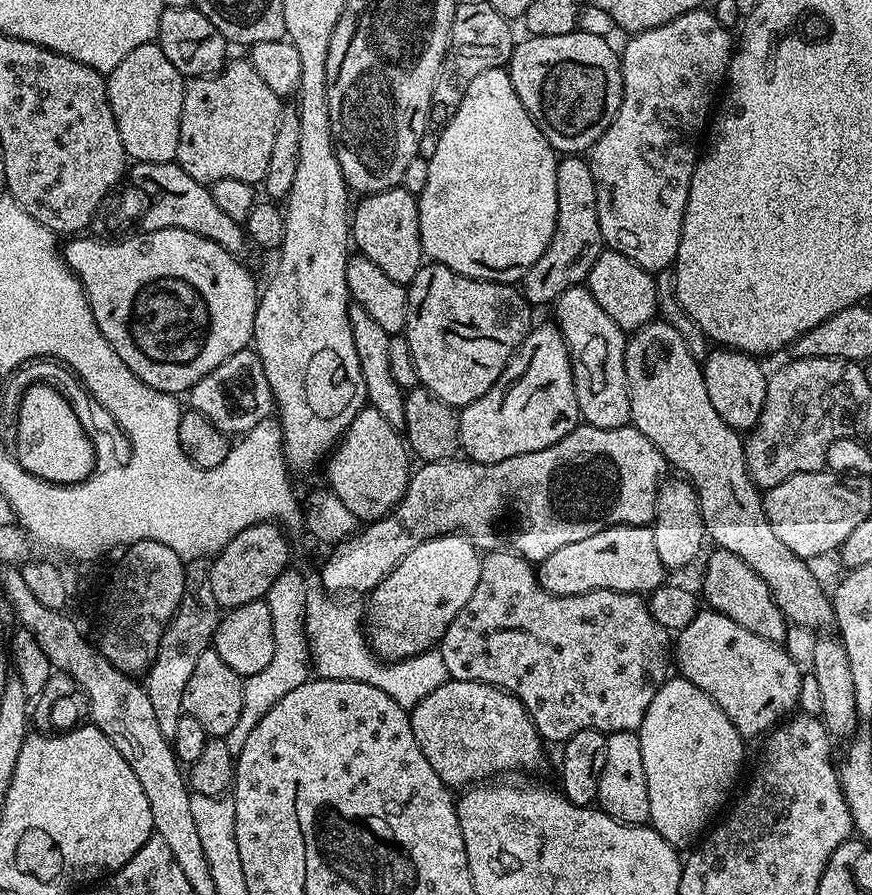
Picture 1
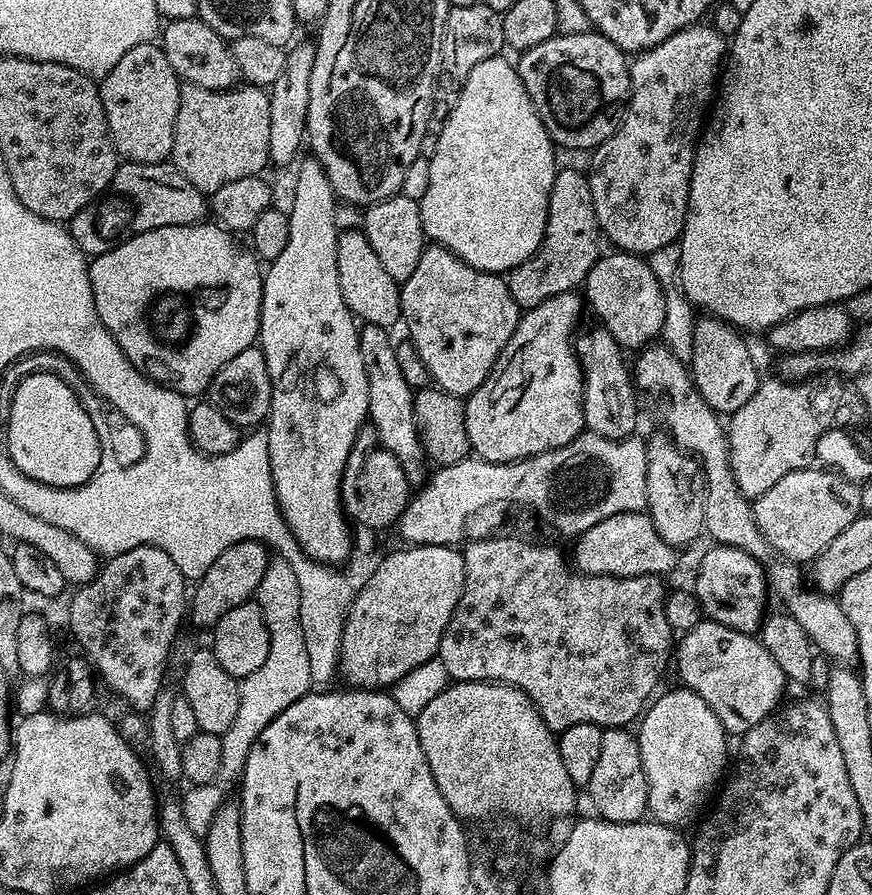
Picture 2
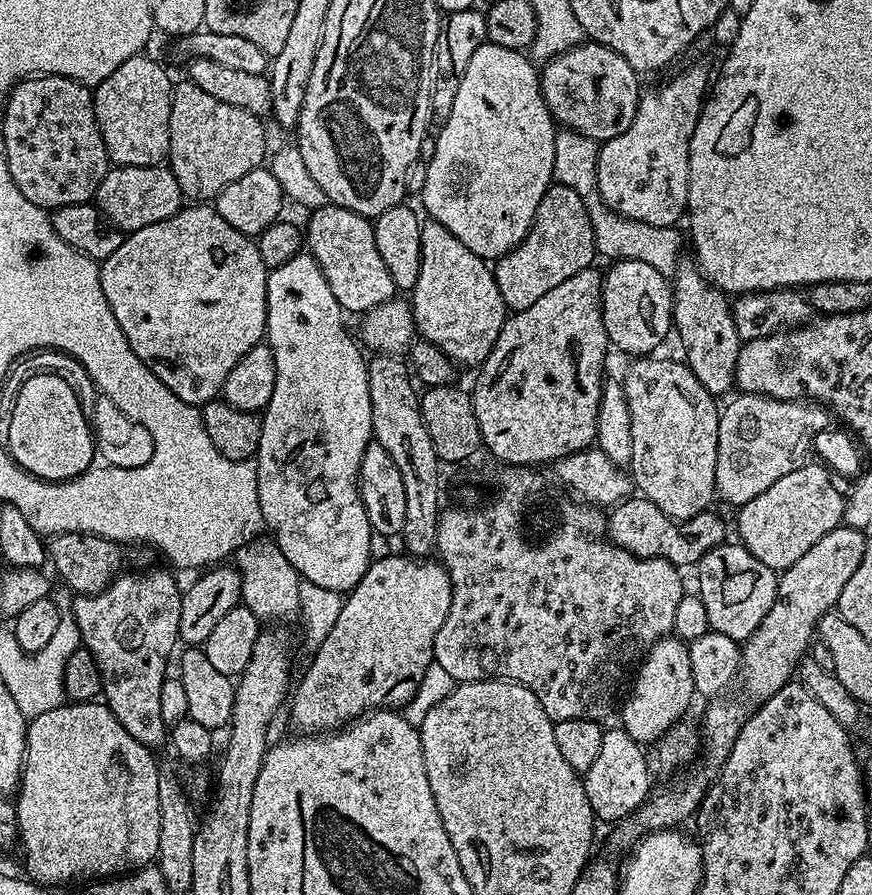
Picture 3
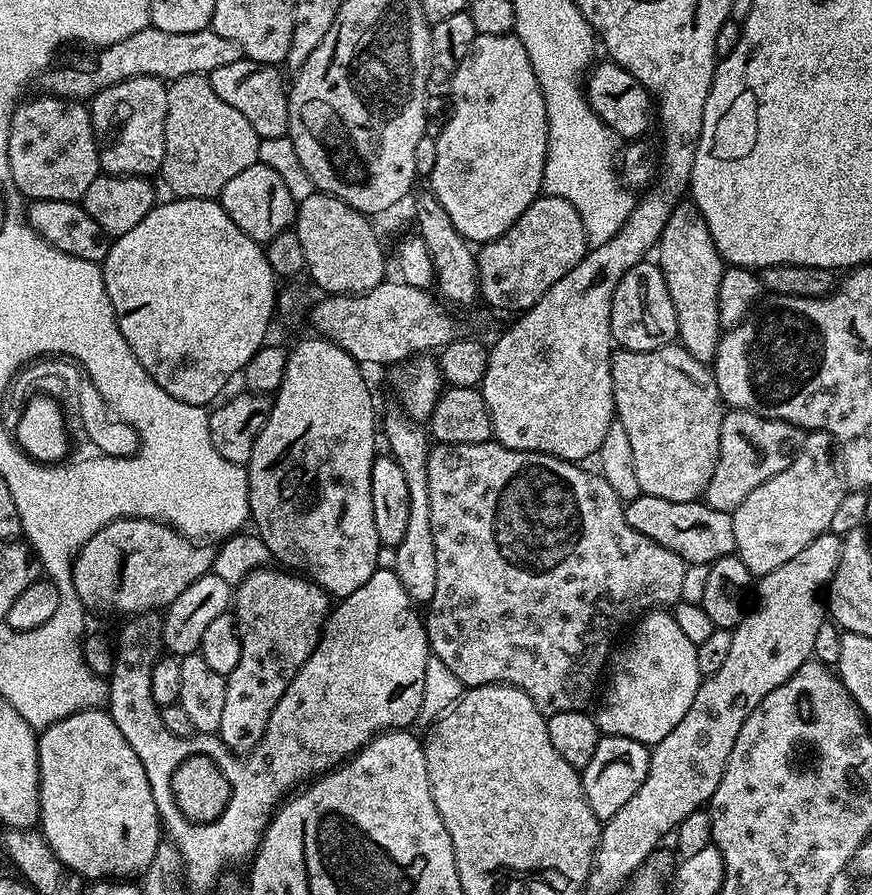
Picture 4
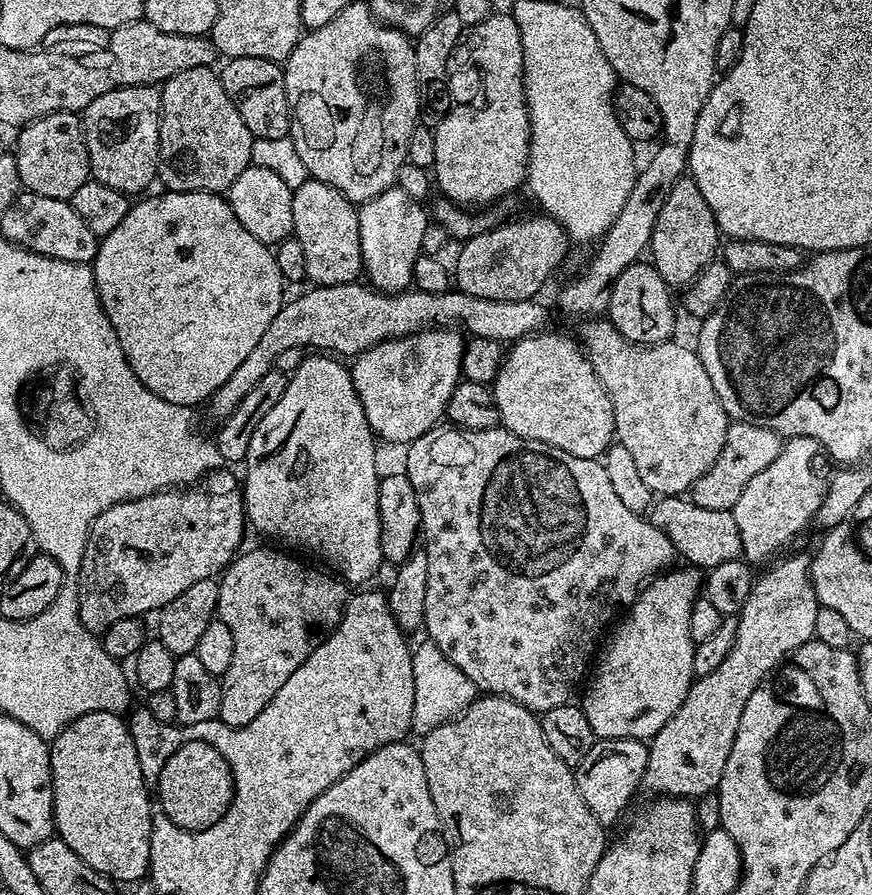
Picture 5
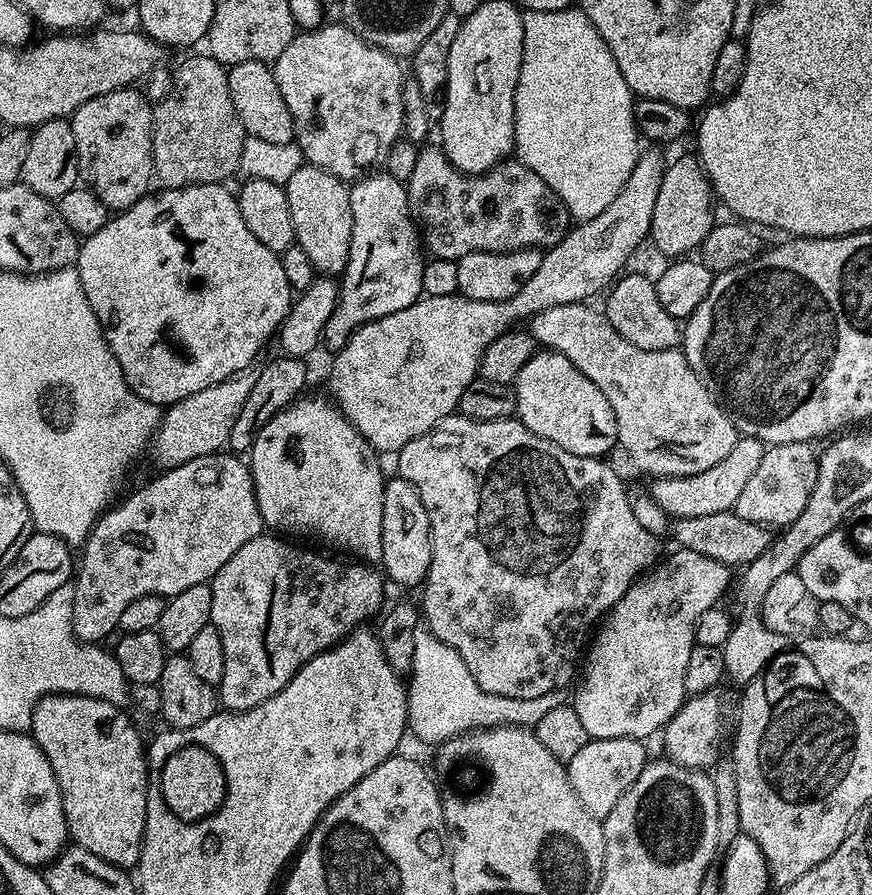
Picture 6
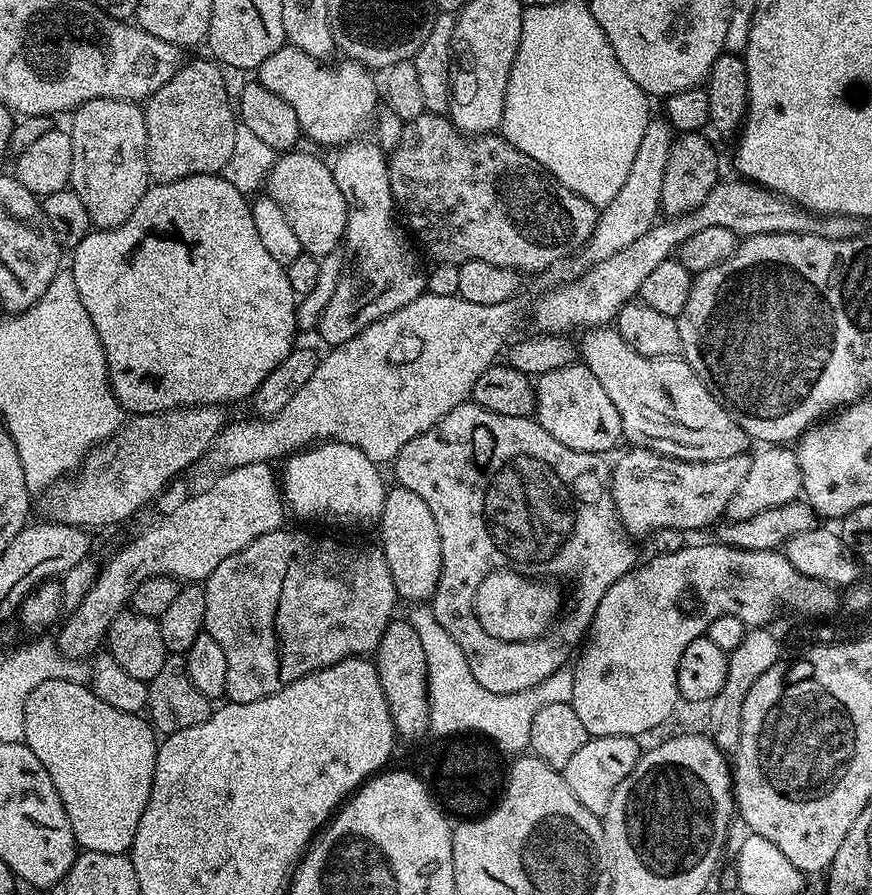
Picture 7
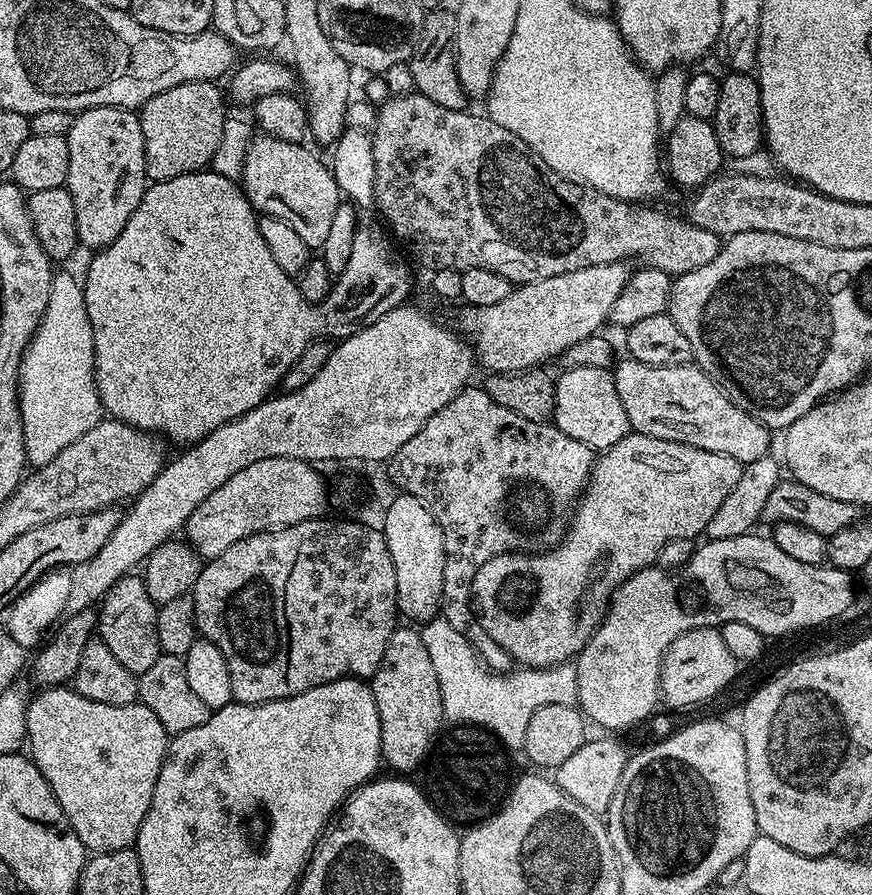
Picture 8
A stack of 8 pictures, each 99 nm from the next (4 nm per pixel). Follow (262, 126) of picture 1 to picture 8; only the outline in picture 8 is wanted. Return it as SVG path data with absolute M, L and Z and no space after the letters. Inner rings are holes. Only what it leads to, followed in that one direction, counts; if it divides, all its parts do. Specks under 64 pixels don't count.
M210 80L182 82L182 86L173 86L170 90L162 90L162 94L154 94L154 98L147 100L139 109L144 139L144 168L149 181L178 178L211 165L226 119L220 86Z

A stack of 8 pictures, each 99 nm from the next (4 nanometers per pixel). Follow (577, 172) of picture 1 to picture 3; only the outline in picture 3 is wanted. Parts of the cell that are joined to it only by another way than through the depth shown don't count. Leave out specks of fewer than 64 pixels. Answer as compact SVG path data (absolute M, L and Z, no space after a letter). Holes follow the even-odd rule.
M553 183L546 190L542 202L538 202L538 214L534 214L532 228L524 241L495 261L494 271L498 291L502 293L502 302L512 312L526 310L526 306L534 306L542 294L554 290L558 282L574 278L578 270L593 267L595 260L592 259L597 259L597 256L594 226L590 226L586 202L578 190L570 190L570 186L565 184Z

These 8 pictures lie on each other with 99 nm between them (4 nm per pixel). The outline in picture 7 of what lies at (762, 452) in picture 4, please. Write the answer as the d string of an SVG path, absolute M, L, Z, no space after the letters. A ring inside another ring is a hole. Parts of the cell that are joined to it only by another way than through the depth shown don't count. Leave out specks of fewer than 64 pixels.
M648 448L628 450L628 453L610 468L612 497L616 512L620 515L621 528L629 537L648 538L659 528L691 530L691 528L708 528L712 523L715 525L724 516L730 498L734 498L734 490L738 490L739 484L745 480L751 461L752 456L748 452L734 454L734 458L718 458L714 462L686 462L652 452Z

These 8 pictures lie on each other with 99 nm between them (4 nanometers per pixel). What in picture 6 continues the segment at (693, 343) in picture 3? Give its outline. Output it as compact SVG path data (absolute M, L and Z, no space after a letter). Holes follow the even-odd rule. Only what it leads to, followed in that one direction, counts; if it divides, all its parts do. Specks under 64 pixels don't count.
M695 155L680 156L664 170L662 187L654 201L654 218L650 218L650 244L667 258L684 258L703 245L710 234L714 193L706 170Z

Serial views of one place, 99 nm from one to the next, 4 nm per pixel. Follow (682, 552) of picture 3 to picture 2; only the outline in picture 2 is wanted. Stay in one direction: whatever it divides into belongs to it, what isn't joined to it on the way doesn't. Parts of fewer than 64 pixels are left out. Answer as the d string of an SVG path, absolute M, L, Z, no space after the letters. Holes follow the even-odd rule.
M647 511L610 514L610 518L602 518L602 522L580 533L575 544L575 571L582 572L586 576L658 576L664 578L676 564L677 549L660 537Z

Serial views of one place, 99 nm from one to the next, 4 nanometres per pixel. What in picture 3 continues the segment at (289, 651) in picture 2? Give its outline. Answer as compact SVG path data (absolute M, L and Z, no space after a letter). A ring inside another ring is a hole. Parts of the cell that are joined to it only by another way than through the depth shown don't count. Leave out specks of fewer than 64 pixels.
M259 536L243 544L233 553L232 560L240 574L241 603L255 616L261 620L270 618L272 622L280 622L282 618L295 617L299 613L302 578L271 537Z

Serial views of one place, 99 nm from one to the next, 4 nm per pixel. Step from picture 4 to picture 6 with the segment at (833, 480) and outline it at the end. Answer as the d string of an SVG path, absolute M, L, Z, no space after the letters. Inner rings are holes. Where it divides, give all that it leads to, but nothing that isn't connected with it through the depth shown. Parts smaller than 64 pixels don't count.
M786 442L765 447L762 463L754 475L746 481L742 495L738 498L735 511L738 518L746 518L746 522L763 524L772 530L783 530L794 523L798 514L806 510L806 502L810 502L810 494L816 489L818 482L818 466L820 458L817 449L811 443Z

